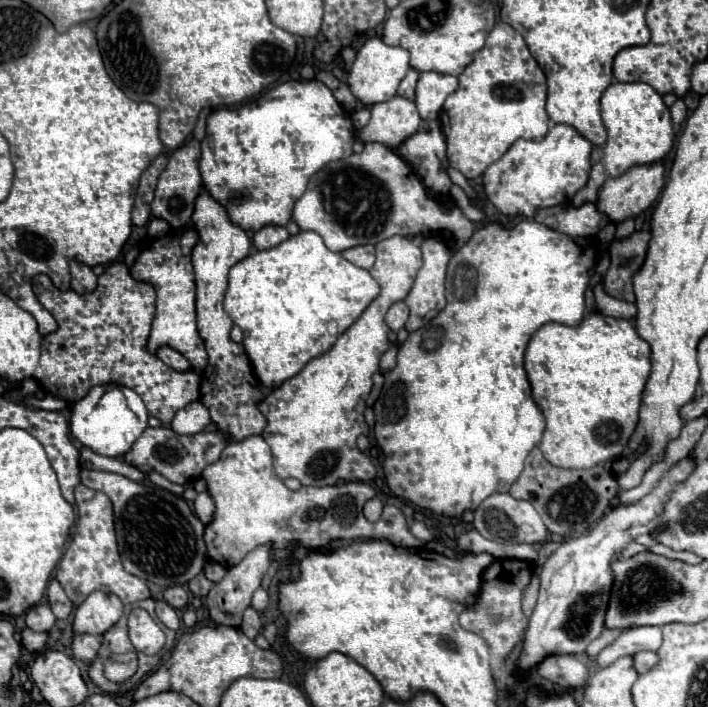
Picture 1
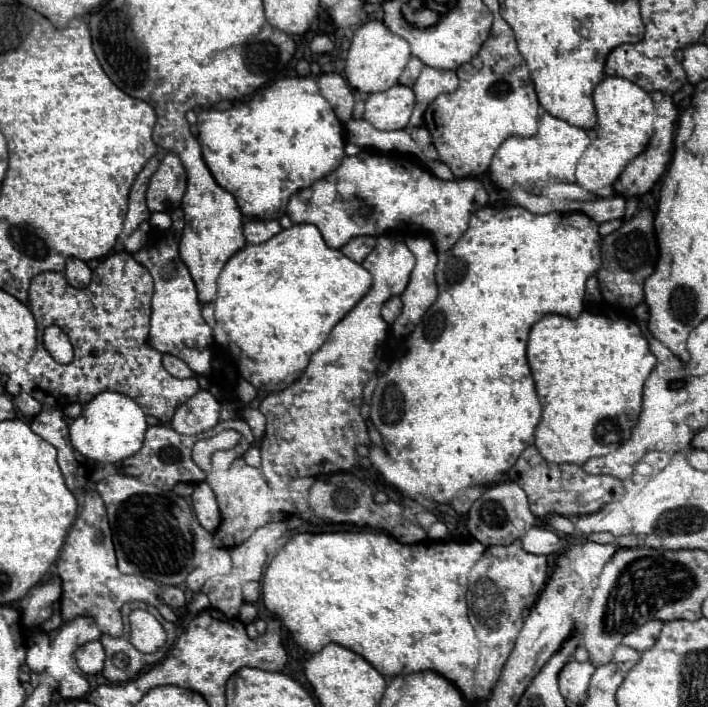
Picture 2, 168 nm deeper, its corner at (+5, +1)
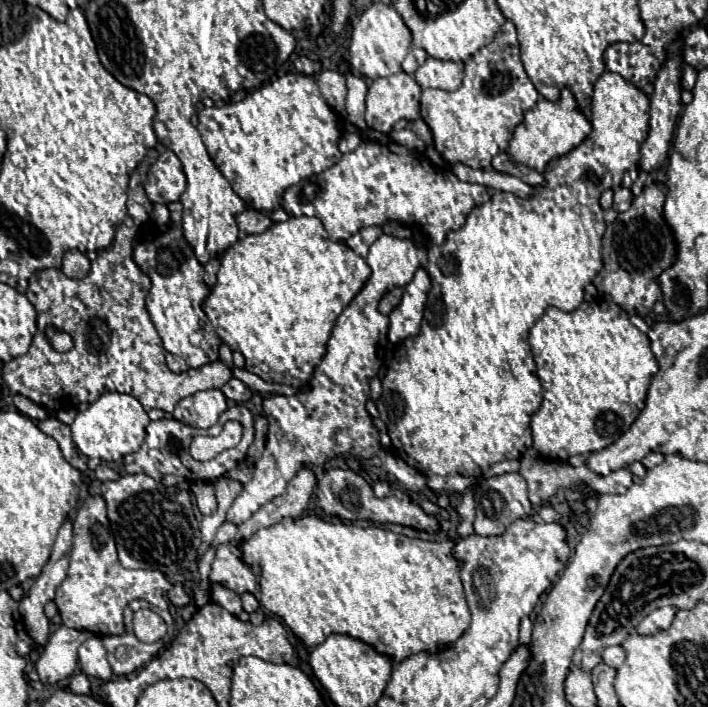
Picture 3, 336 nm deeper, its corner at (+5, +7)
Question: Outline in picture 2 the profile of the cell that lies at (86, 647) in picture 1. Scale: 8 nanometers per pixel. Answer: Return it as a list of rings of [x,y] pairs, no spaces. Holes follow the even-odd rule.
[[[89,641],[89,643],[83,643],[81,647],[77,647],[73,657],[75,657],[77,667],[83,673],[99,673],[103,667],[105,651],[103,651],[103,645],[99,641]]]

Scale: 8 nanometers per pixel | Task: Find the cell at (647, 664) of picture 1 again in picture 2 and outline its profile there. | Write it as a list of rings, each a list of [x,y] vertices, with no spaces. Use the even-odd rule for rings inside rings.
[[[619,645],[615,649],[615,661],[617,661],[617,665],[619,665],[619,669],[623,673],[629,673],[637,665],[637,659],[641,659],[641,653],[635,651],[635,649],[631,649],[631,647]]]

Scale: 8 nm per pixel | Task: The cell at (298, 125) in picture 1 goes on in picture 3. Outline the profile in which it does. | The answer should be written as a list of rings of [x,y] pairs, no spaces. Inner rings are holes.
[[[301,73],[285,75],[279,81],[249,93],[243,101],[225,107],[206,107],[198,113],[203,143],[227,177],[233,191],[257,211],[273,211],[283,191],[305,177],[329,169],[341,159],[337,141],[341,137],[339,119],[331,111],[317,83]],[[221,153],[231,153],[221,159]]]

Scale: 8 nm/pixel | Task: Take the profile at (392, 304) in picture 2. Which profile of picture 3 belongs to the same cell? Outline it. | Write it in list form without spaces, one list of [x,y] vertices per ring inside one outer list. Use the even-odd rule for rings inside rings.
[[[395,287],[395,289],[391,289],[389,293],[385,293],[385,297],[383,297],[381,303],[379,303],[379,311],[385,313],[385,315],[389,315],[389,313],[399,305],[401,295],[403,295],[403,289],[401,289],[401,287]]]

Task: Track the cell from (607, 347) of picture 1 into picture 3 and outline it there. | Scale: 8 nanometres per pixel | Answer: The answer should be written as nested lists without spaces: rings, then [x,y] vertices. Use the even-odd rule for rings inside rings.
[[[603,300],[603,304],[583,302],[575,311],[561,311],[549,307],[545,315],[533,325],[529,345],[537,363],[537,377],[543,385],[543,403],[531,417],[533,447],[551,459],[567,459],[579,453],[591,453],[609,447],[621,437],[645,407],[645,397],[651,377],[659,365],[649,337],[629,320],[628,313],[619,305]]]

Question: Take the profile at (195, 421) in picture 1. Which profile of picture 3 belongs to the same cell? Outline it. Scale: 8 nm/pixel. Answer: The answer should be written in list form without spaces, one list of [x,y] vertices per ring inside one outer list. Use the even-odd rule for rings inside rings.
[[[209,389],[181,399],[175,405],[173,417],[191,427],[209,429],[211,425],[217,423],[219,415],[225,409],[227,409],[227,397],[219,389]]]

